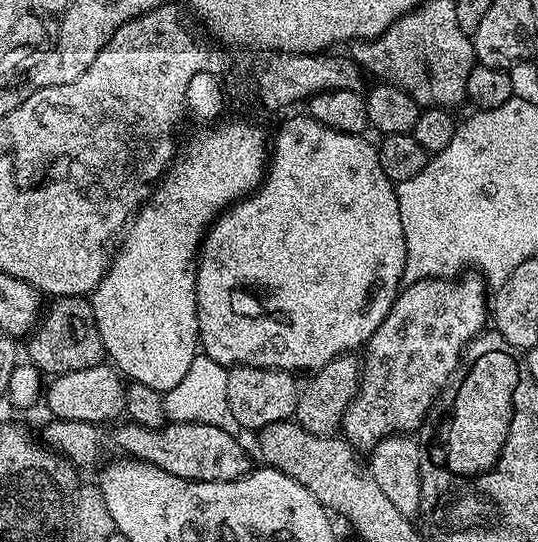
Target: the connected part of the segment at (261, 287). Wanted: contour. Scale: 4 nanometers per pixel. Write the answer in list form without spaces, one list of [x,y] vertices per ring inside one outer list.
[[[302,113],[302,114],[298,114],[298,115],[296,115],[296,116],[295,116],[295,118],[290,118],[290,119],[288,119],[288,120],[287,120],[287,122],[286,122],[286,123],[284,123],[284,124],[283,124],[283,126],[282,126],[282,127],[280,127],[280,128],[279,128],[279,130],[278,130],[278,135],[276,135],[276,136],[275,136],[275,138],[274,138],[274,135],[273,135],[273,138],[272,138],[272,149],[271,149],[271,150],[270,150],[270,151],[269,151],[269,154],[268,154],[268,169],[267,169],[267,171],[266,171],[266,173],[265,173],[265,175],[264,175],[264,177],[263,177],[263,180],[262,180],[262,184],[261,184],[261,186],[259,186],[259,187],[258,187],[258,189],[257,189],[257,190],[255,190],[255,191],[254,191],[254,193],[252,193],[252,194],[247,194],[247,195],[246,195],[246,197],[244,197],[244,198],[239,198],[239,199],[238,199],[238,201],[237,201],[237,202],[235,202],[235,203],[234,203],[234,205],[233,205],[233,206],[231,206],[231,207],[229,207],[229,209],[227,209],[227,210],[226,210],[226,211],[225,211],[225,212],[223,212],[223,213],[221,213],[221,214],[219,214],[219,215],[218,215],[218,217],[217,217],[217,218],[215,218],[215,220],[214,220],[214,224],[213,224],[213,227],[212,227],[212,228],[210,228],[210,229],[207,229],[207,231],[206,231],[206,233],[205,233],[205,235],[204,235],[204,241],[203,241],[203,243],[202,243],[202,245],[201,245],[201,247],[200,247],[200,253],[199,253],[199,255],[198,255],[198,275],[197,275],[197,276],[196,276],[196,296],[197,296],[197,297],[198,297],[198,337],[199,337],[199,339],[200,339],[200,350],[201,350],[201,353],[203,353],[203,354],[207,354],[207,355],[208,355],[208,357],[210,357],[210,358],[211,358],[211,359],[212,359],[212,360],[216,360],[216,361],[217,361],[217,362],[219,362],[219,363],[220,363],[220,365],[222,365],[222,366],[224,366],[224,367],[227,367],[227,368],[229,368],[229,367],[232,367],[232,366],[260,366],[260,367],[262,367],[262,368],[268,368],[268,369],[269,369],[269,370],[288,370],[288,371],[291,371],[291,372],[299,372],[299,371],[298,371],[298,370],[306,370],[306,371],[305,371],[305,372],[313,372],[313,371],[315,371],[315,370],[319,370],[319,369],[320,369],[320,368],[324,368],[324,364],[328,364],[328,360],[332,360],[332,359],[333,359],[333,358],[335,358],[335,357],[336,357],[336,356],[340,356],[340,355],[341,355],[341,354],[347,354],[347,353],[349,353],[349,352],[354,352],[354,351],[357,351],[357,350],[358,350],[358,349],[359,349],[359,348],[362,348],[362,347],[365,347],[365,345],[366,345],[366,343],[367,343],[367,342],[369,342],[369,341],[370,341],[370,338],[371,338],[371,336],[372,336],[372,335],[373,335],[373,334],[374,334],[374,333],[375,333],[375,332],[376,332],[376,328],[380,328],[380,324],[384,324],[384,316],[388,316],[388,312],[389,312],[389,311],[390,311],[390,309],[391,309],[391,308],[392,308],[392,304],[393,304],[393,303],[394,303],[394,301],[396,301],[396,299],[398,299],[398,291],[399,291],[399,289],[400,289],[400,287],[401,287],[401,286],[402,286],[402,285],[403,285],[403,281],[402,281],[402,273],[403,273],[403,272],[404,272],[404,264],[405,264],[405,263],[406,263],[406,245],[405,245],[405,244],[404,244],[404,228],[403,228],[403,227],[402,227],[402,225],[401,225],[401,224],[400,224],[400,204],[399,204],[399,203],[398,203],[398,191],[397,191],[397,189],[396,189],[396,186],[395,186],[395,183],[392,183],[392,182],[390,182],[390,181],[389,181],[389,180],[388,180],[388,176],[384,176],[384,168],[380,168],[380,156],[379,156],[379,155],[378,155],[378,147],[377,147],[377,145],[375,145],[375,143],[374,143],[374,142],[373,142],[373,141],[372,141],[372,142],[371,142],[371,143],[370,143],[370,142],[369,142],[369,140],[368,140],[368,139],[369,139],[369,137],[366,137],[366,136],[363,136],[363,135],[361,135],[361,134],[345,134],[345,133],[344,133],[344,132],[336,132],[336,131],[335,131],[335,130],[333,130],[333,129],[332,129],[332,128],[328,128],[328,127],[327,127],[327,126],[325,126],[325,125],[324,125],[324,124],[320,124],[320,123],[319,123],[319,122],[317,122],[317,120],[316,120],[316,119],[314,119],[314,118],[312,118],[312,117],[309,117],[309,116],[307,116],[307,115],[306,115],[306,114],[305,114],[305,113]]]

